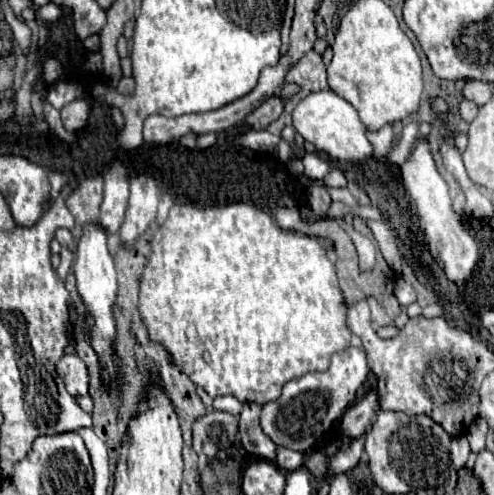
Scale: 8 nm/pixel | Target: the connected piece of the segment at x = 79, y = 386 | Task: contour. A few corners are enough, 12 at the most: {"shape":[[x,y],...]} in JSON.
{"shape":[[63,355],[57,373],[73,397],[89,395],[89,369]]}

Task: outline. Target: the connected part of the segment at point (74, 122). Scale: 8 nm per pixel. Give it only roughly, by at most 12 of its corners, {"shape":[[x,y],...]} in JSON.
{"shape":[[75,99],[61,109],[67,131],[85,127],[91,113],[87,99]]}

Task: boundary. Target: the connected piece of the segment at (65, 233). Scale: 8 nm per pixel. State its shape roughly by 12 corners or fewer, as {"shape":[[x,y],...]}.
{"shape":[[57,229],[55,239],[61,247],[75,251],[69,229]]}

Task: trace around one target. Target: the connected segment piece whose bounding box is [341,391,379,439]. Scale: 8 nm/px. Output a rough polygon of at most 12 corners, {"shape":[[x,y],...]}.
{"shape":[[375,391],[351,405],[341,419],[341,433],[361,437],[377,413]]}

